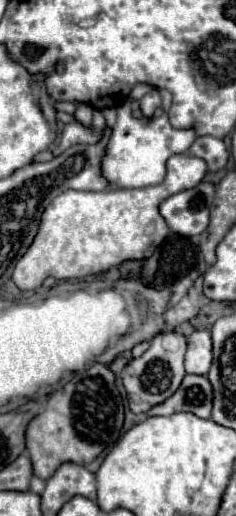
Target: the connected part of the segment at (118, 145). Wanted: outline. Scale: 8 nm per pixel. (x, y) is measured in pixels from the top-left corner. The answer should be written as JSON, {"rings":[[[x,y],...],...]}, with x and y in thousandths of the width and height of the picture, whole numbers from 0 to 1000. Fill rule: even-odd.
{"rings":[[[551,198],[508,202],[500,233],[475,248],[475,264],[424,310],[424,329],[475,364],[602,364],[686,353],[703,341],[703,314],[729,298],[788,295],[831,271],[822,248],[729,248],[703,225],[678,229],[568,229],[551,221]]]}

